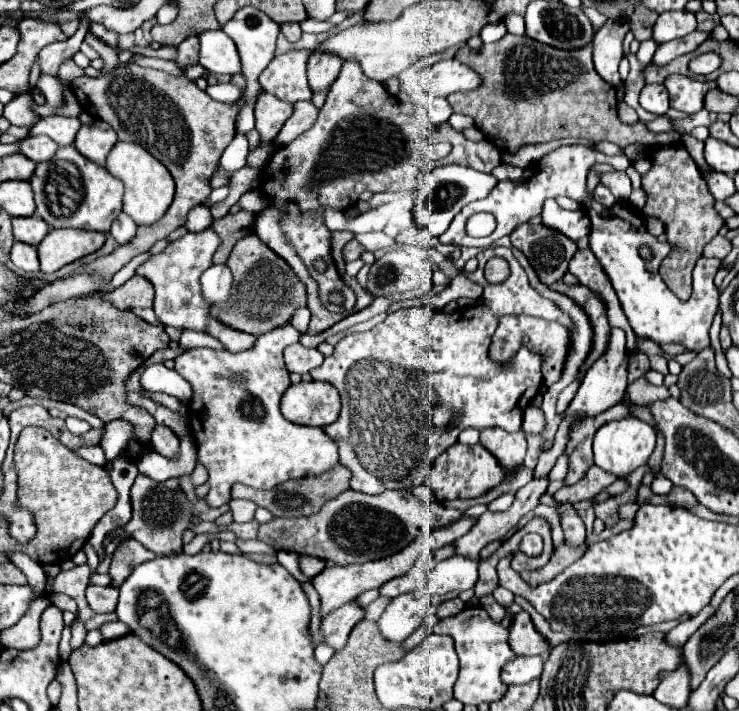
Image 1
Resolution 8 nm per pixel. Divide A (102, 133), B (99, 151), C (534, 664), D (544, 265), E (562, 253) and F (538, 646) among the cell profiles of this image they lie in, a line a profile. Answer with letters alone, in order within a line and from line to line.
A B
C
D E
F

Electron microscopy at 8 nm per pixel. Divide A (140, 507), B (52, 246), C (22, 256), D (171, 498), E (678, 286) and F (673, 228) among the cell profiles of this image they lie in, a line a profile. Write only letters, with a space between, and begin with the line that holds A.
A D
B
C
E F

